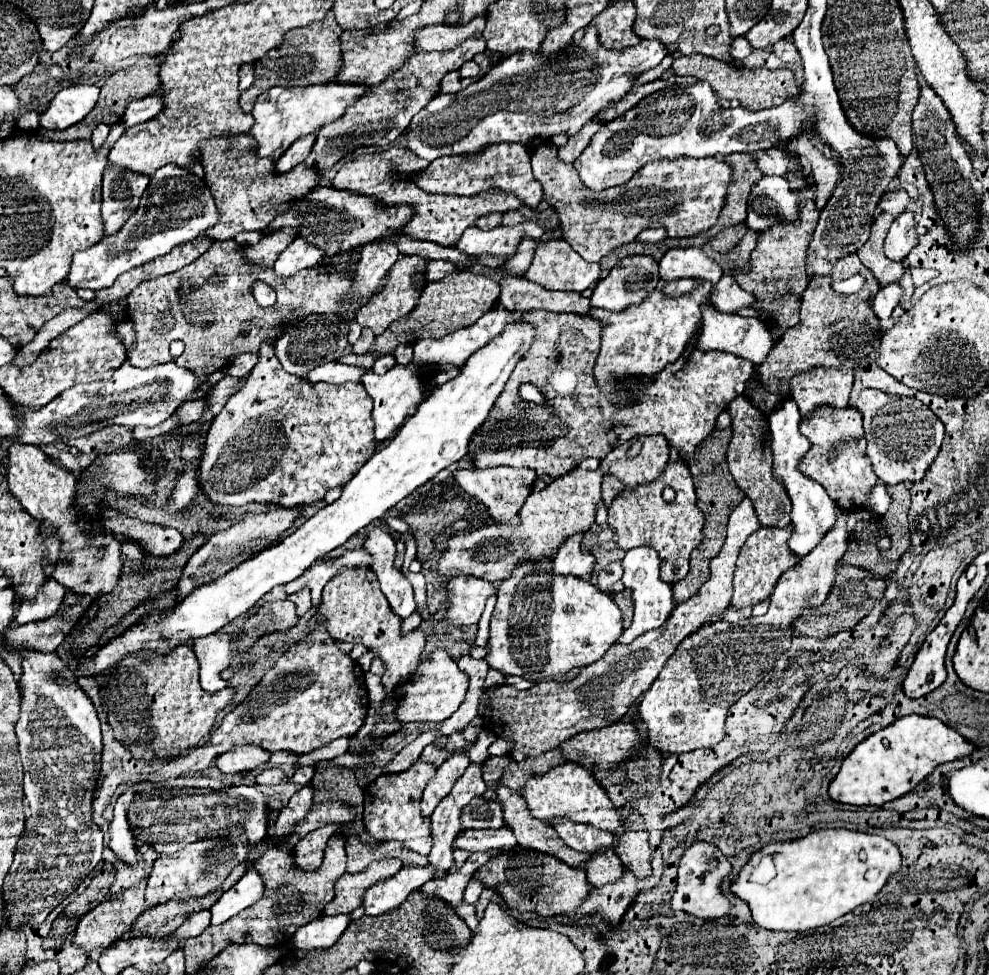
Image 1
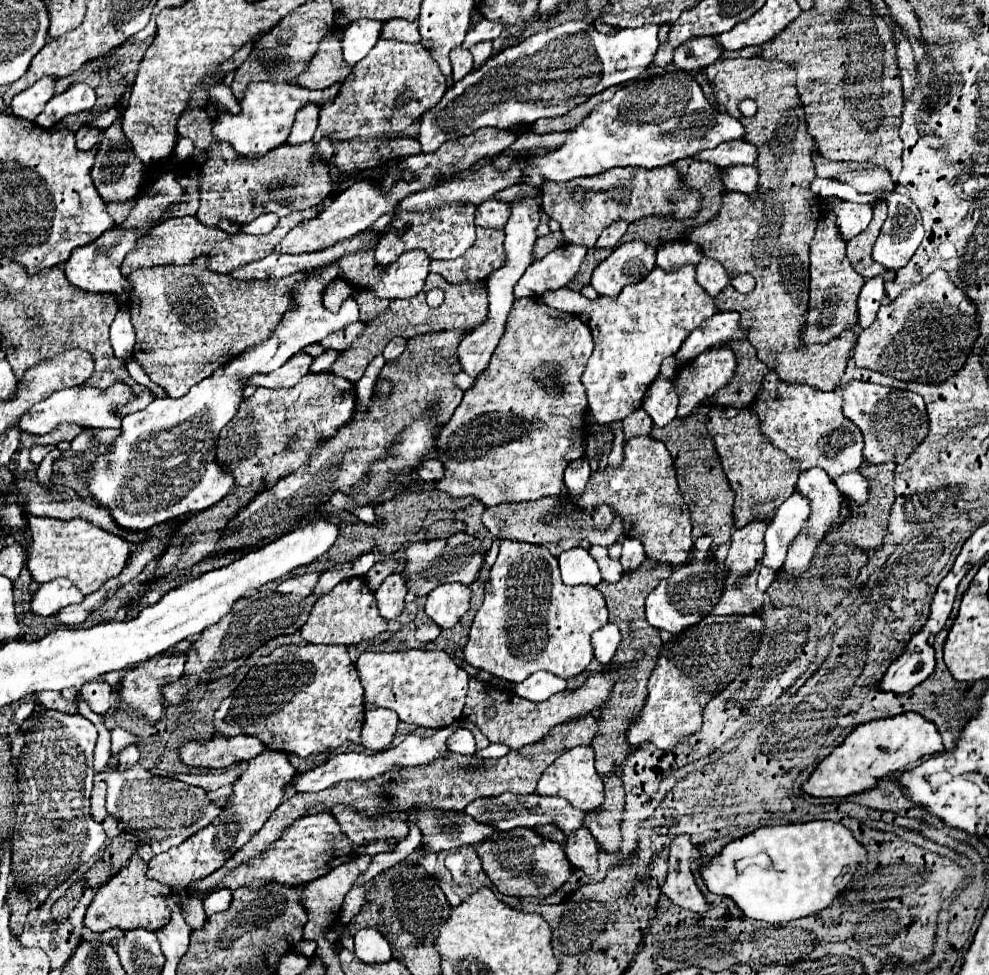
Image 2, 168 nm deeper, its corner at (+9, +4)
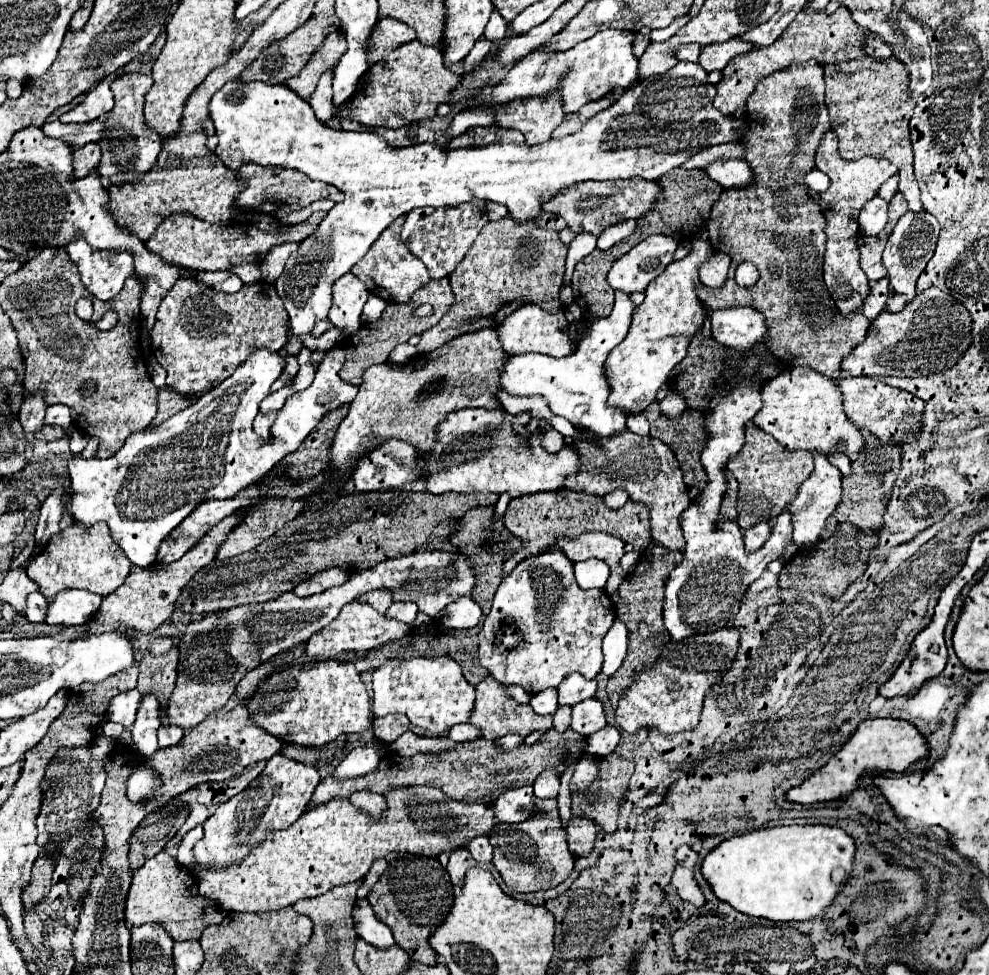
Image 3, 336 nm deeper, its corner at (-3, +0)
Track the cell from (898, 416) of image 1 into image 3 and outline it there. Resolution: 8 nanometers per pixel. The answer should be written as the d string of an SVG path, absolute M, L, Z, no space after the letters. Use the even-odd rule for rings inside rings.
M841 378L835 380L837 388L843 394L843 406L845 406L845 414L849 416L849 420L859 426L859 428L867 428L869 432L873 432L879 440L883 442L893 442L893 444L901 444L905 440L915 440L919 430L921 430L921 416L923 416L923 408L925 402L919 400L917 396L887 386L877 378Z

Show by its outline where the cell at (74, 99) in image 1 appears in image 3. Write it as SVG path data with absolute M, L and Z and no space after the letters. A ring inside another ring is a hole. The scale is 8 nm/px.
M103 80L93 90L89 90L89 94L85 96L85 100L79 106L65 112L59 120L85 124L85 122L93 122L93 120L103 118L111 108L113 108L113 92L109 88L109 82Z

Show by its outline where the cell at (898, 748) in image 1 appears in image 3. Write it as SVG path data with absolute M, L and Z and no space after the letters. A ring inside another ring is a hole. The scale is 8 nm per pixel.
M867 718L859 724L855 734L847 740L847 744L841 746L841 750L831 756L831 760L811 774L803 784L787 790L785 798L789 802L797 804L815 804L815 802L827 802L835 800L839 796L849 794L857 788L859 776L863 770L891 770L891 772L903 772L919 758L925 758L929 754L925 738L917 732L917 728L905 720L893 720L893 718Z

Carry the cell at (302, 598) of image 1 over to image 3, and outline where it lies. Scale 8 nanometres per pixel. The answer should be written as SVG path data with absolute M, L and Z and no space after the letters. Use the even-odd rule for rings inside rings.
M323 570L323 572L317 572L313 578L301 582L293 592L297 596L313 596L313 594L319 594L319 592L325 592L327 588L333 588L333 586L341 586L349 580L349 574L345 570Z

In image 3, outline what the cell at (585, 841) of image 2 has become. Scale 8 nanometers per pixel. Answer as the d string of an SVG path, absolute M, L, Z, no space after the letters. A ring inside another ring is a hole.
M573 816L565 828L567 832L567 844L569 850L575 856L585 856L593 850L595 844L595 834L597 834L597 826L593 820L589 818L581 818L581 816Z

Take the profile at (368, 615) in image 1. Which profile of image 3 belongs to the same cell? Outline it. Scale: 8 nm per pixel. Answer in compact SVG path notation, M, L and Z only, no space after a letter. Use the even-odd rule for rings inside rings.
M349 602L343 606L341 614L337 620L333 620L329 626L325 626L323 630L315 632L309 640L307 640L307 656L311 662L321 662L321 660L331 660L335 656L339 656L341 652L365 652L371 648L377 648L381 644L387 644L391 640L399 640L409 632L409 626L397 620L389 620L383 614L379 614L377 610L373 610L369 604L361 604L361 602Z

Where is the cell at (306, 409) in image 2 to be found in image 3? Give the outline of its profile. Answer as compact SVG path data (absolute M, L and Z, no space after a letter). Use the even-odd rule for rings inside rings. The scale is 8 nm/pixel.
M269 412L269 414L257 414L255 418L255 424L253 424L253 430L257 430L257 434L265 440L269 440L269 430L271 430L271 424L275 420L275 414L277 412Z

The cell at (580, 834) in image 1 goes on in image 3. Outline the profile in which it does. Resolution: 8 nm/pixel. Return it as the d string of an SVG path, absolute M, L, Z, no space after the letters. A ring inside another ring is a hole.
M531 786L507 790L495 802L495 818L499 822L517 824L517 822L527 820L535 812L537 812L537 808L533 804L533 788Z

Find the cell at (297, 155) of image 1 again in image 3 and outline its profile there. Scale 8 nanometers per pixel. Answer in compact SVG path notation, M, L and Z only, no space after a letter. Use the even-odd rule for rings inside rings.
M329 68L329 70L319 78L319 84L317 84L315 92L313 92L311 98L309 98L309 104L311 104L317 120L323 122L323 124L329 122L329 120L333 118L333 114L335 114L335 106L333 106L333 102L331 102L331 98L333 98L331 86L333 86L333 68Z

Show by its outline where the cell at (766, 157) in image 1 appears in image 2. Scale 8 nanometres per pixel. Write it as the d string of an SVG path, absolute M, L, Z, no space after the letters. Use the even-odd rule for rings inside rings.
M733 140L725 142L713 150L703 150L701 154L695 154L697 160L707 160L717 166L755 166L757 164L757 146L745 142L745 140Z

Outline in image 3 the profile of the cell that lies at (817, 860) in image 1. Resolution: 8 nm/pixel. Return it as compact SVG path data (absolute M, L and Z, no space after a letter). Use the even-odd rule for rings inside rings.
M777 826L719 842L703 860L701 874L713 894L737 912L773 922L809 920L821 914L841 886L831 880L835 868L851 870L853 838L835 826Z

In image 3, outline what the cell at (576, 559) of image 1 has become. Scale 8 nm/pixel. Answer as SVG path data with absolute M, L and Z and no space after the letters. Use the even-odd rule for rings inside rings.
M583 560L575 564L575 578L579 588L603 588L609 578L609 566L601 560Z

